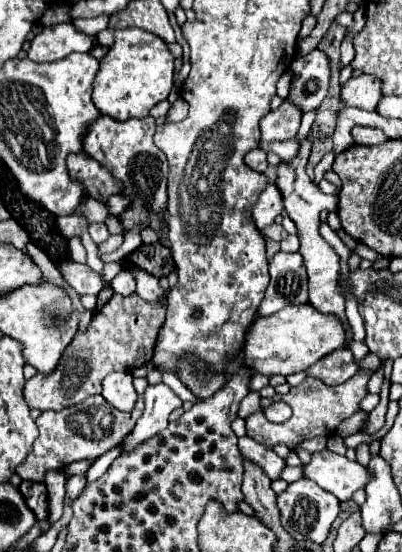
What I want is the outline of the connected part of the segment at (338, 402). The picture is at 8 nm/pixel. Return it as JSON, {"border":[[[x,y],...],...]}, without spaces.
{"border":[[[360,370],[358,374],[354,374],[354,378],[350,378],[348,382],[344,382],[340,386],[326,386],[318,378],[306,378],[302,384],[290,388],[290,392],[286,396],[276,394],[274,398],[262,398],[262,408],[266,408],[266,406],[270,406],[272,402],[278,402],[278,400],[290,404],[292,418],[284,424],[272,424],[272,422],[266,420],[262,410],[254,412],[246,418],[248,436],[254,438],[256,442],[264,444],[266,448],[274,448],[278,444],[284,444],[290,450],[294,450],[294,446],[298,446],[300,440],[316,438],[316,436],[330,436],[330,434],[334,434],[334,430],[340,426],[342,420],[346,420],[354,412],[358,412],[362,398],[368,394],[370,376],[372,376],[370,370]]]}

